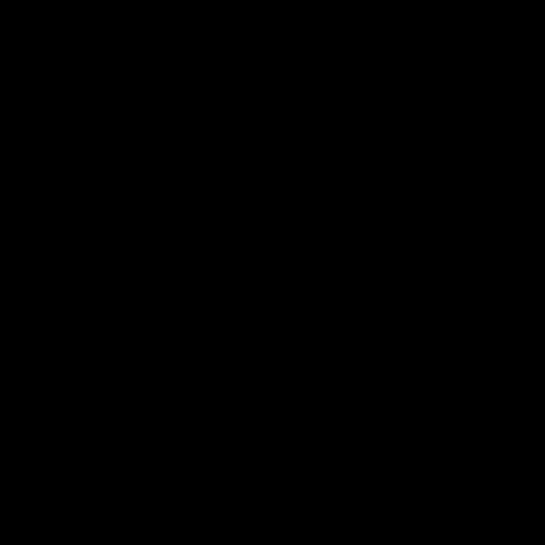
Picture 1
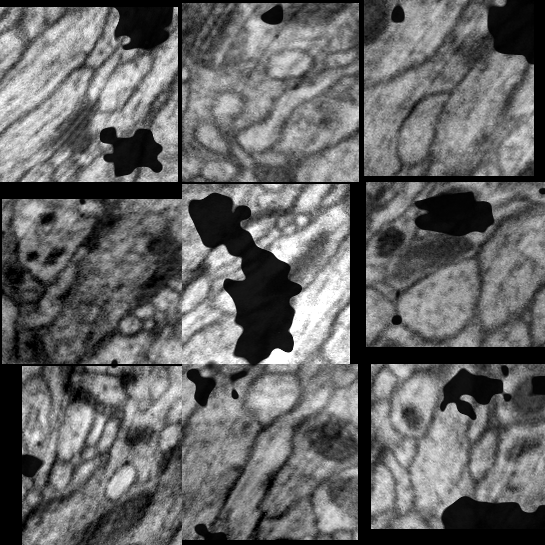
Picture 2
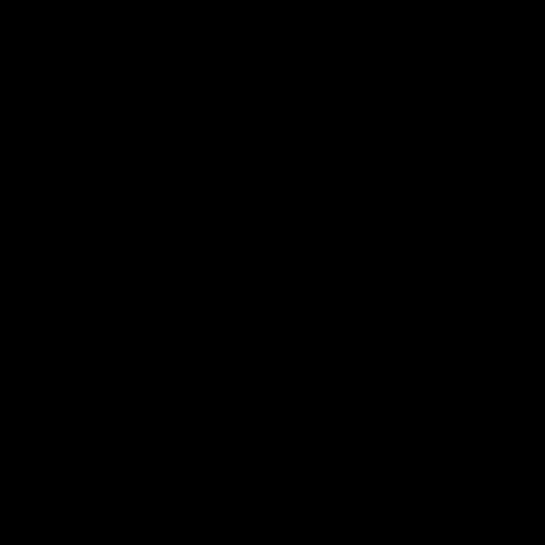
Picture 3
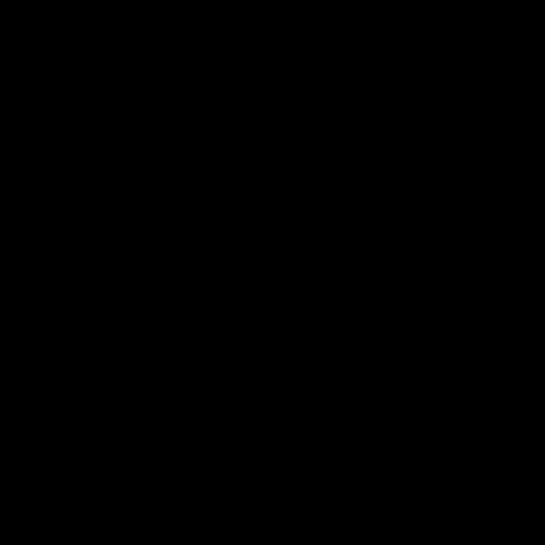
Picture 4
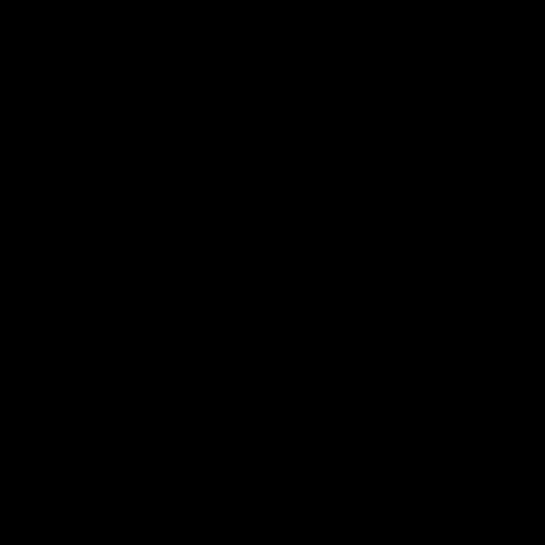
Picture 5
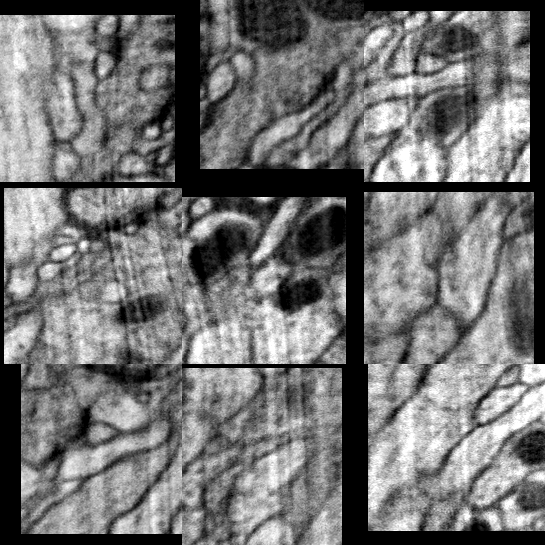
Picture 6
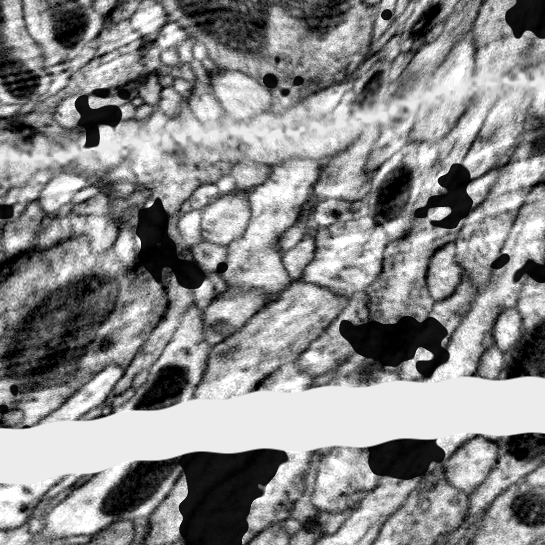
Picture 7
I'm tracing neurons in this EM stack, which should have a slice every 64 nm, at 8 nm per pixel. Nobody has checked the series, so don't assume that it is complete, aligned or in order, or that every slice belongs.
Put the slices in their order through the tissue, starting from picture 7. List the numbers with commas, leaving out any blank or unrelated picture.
7, 2, 6

